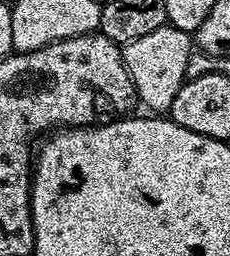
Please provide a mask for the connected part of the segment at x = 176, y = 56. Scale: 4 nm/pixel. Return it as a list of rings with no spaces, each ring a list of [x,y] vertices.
[[[170,25],[154,28],[154,32],[139,40],[123,43],[124,67],[128,69],[137,99],[152,109],[149,111],[171,111],[174,96],[178,96],[178,88],[186,81],[184,69],[192,58],[192,50],[194,51],[194,42],[189,34]]]

